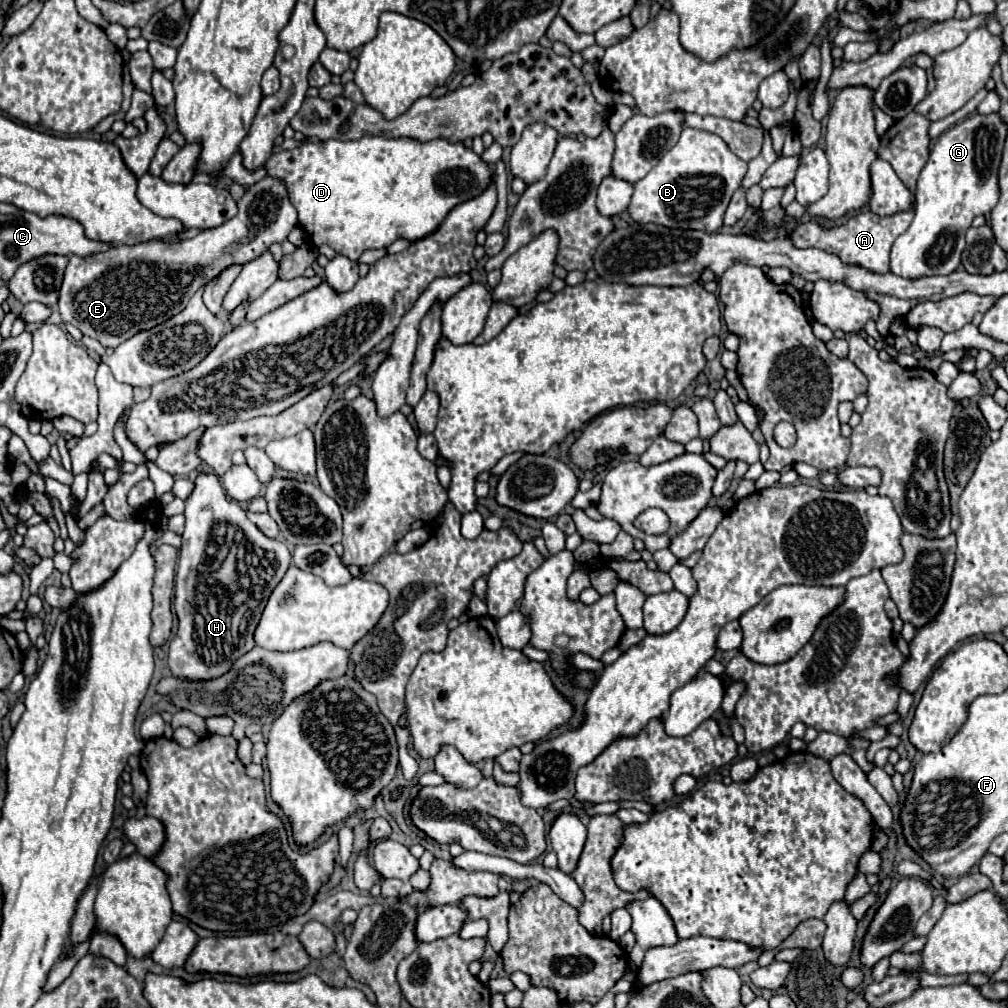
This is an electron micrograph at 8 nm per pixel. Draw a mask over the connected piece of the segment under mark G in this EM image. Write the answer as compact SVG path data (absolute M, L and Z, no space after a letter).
M971 114L943 132L919 174L915 218L891 248L891 272L901 278L951 274L961 264L965 232L975 216L989 214L999 200L999 158L1007 122L995 114Z

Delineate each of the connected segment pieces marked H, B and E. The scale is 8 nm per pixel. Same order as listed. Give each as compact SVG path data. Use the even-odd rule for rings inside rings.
M209 472L197 474L195 488L191 496L185 500L185 518L187 524L183 532L183 546L175 576L175 612L179 618L179 630L169 644L169 668L179 678L191 678L191 680L219 678L219 674L231 670L233 662L239 656L247 654L255 646L253 634L259 624L261 612L265 608L267 596L271 588L285 576L291 564L291 554L283 542L267 538L247 518L247 512L241 508L239 502L227 498L219 482L219 476L215 474ZM209 584L217 594L209 594ZM221 586L225 586L229 592L221 592Z
M685 128L681 140L659 164L639 182L629 204L629 214L639 224L661 224L681 230L717 232L723 226L723 214L733 192L741 186L747 162L735 156L729 146L711 132Z
M267 174L245 190L235 218L223 226L203 230L191 240L111 246L87 258L69 256L57 302L61 320L71 322L105 348L117 348L137 332L151 330L179 314L187 300L221 270L261 256L269 244L283 242L297 226L299 218L289 200L287 184Z

